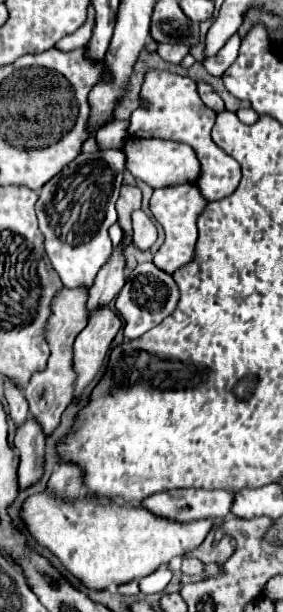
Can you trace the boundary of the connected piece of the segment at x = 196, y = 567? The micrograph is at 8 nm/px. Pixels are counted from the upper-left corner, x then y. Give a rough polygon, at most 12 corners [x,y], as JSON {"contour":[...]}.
{"contour":[[184,557],[182,573],[202,573],[202,561]]}

